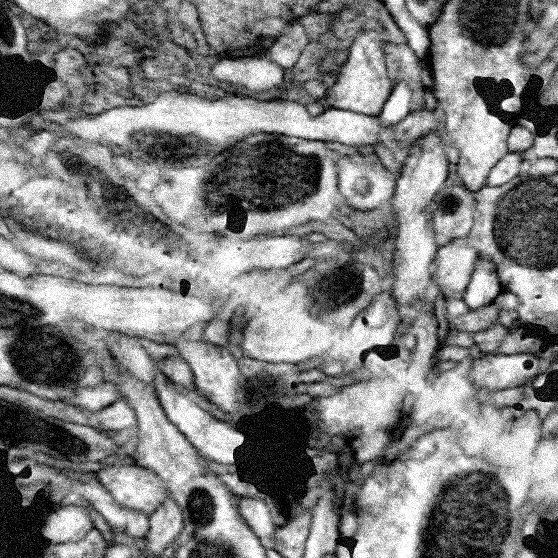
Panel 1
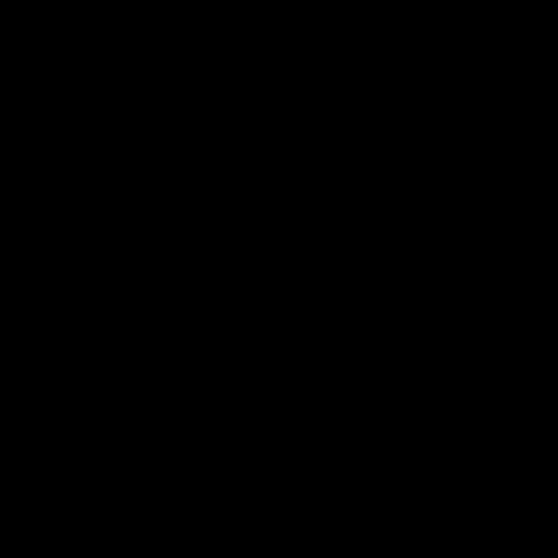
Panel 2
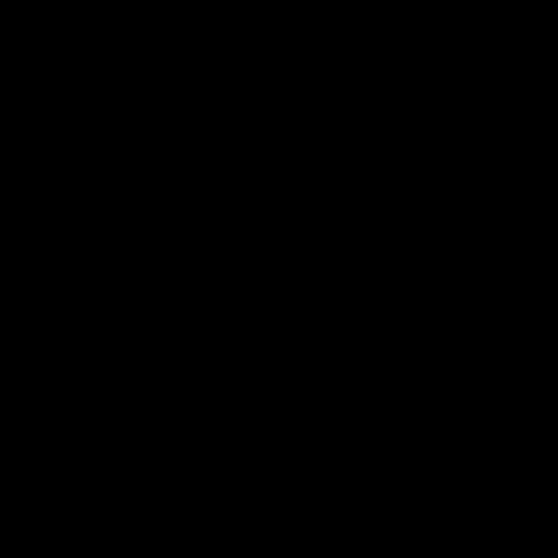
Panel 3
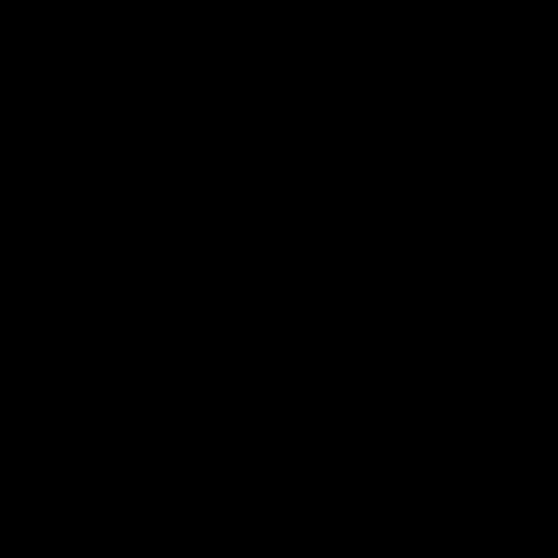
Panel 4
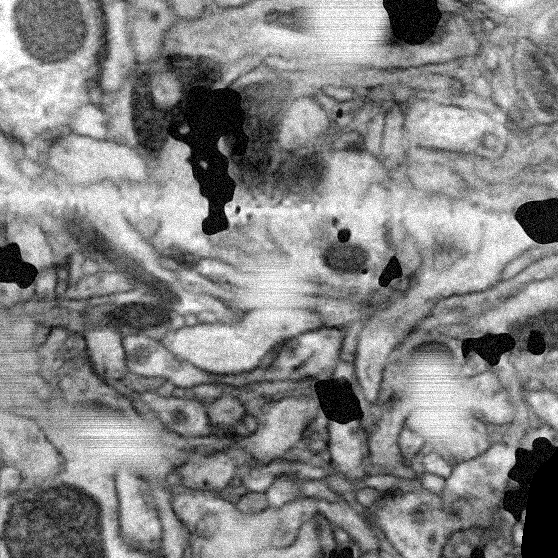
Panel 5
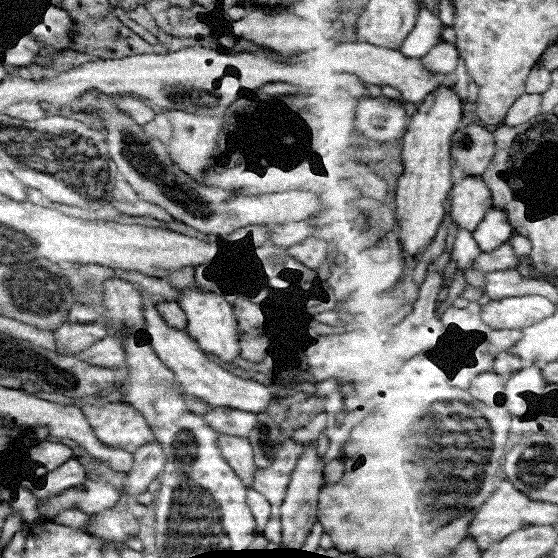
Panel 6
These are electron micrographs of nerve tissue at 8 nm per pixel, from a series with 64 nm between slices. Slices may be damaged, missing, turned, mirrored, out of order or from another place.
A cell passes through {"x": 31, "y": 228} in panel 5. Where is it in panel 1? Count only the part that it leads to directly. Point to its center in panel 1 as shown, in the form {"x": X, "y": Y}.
{"x": 454, "y": 263}

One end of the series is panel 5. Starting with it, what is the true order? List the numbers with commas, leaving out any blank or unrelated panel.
5, 6, 1

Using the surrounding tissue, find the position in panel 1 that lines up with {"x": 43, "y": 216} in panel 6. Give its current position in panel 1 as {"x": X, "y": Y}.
{"x": 47, "y": 284}

